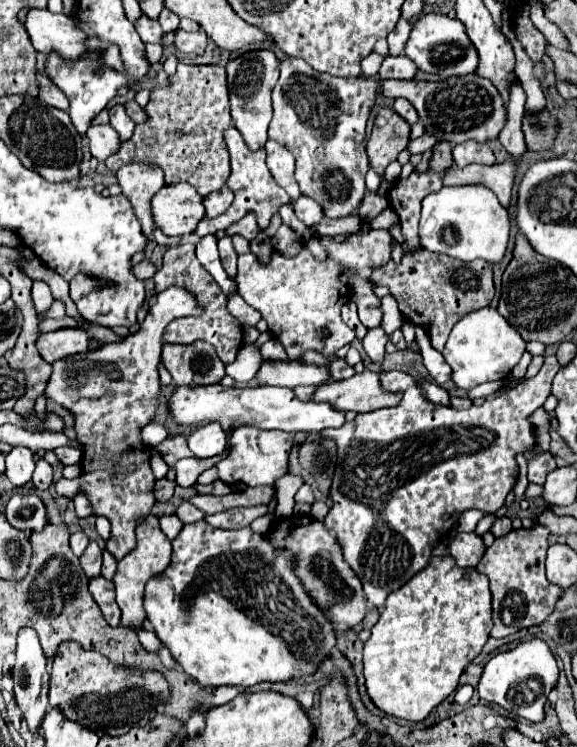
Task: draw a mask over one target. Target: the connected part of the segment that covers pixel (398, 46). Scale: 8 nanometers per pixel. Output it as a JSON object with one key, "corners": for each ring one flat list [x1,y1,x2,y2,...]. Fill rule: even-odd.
{"corners":[[399,19,395,31,387,37,387,41,389,41,389,53,391,55,401,55,403,53,405,43,409,39,409,33,411,33,411,23,407,19]]}

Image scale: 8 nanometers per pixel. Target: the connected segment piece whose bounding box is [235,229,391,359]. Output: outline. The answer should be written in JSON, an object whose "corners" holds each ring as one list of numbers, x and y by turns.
{"corners":[[371,229,369,235,347,235,343,243,337,243,333,237,319,237,319,243,327,251,327,259,323,261,311,255,307,243,293,257,283,257,275,251,267,263,253,255,239,255,237,293,261,313,269,333,285,347,289,359,297,359,309,349,319,351,327,359,345,343,351,343,355,331,341,319,341,307,351,299,351,293,339,277,347,269,373,269,391,259,391,235,387,231]]}

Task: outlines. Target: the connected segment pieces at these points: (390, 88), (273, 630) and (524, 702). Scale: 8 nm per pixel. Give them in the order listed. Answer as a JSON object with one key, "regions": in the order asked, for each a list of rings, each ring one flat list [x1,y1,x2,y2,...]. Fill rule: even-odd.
{"regions":[[[477,73,465,77,449,77,445,81,417,81,417,79,389,79,383,81,385,97,405,97,419,113,419,121,437,141,463,143,469,139,491,141,499,137,505,125,505,105,497,87]],[[187,523,179,531,179,535,173,539,173,557,169,567,147,581,145,585,145,611,147,619,153,625,153,631,157,633,159,641,171,651,173,659,181,665,181,669,199,685,203,687,221,687,221,685,241,685,251,687,261,681,285,681,289,677,301,677,301,675,313,675,323,659,329,657,331,649,335,647,335,635,331,629,331,623,317,611,315,603,305,595,301,583,297,583,293,575,293,557,287,551,277,551,269,545,269,541,263,535,255,535,253,531,237,531,235,535,227,535,223,529,215,529,215,535,207,535,207,523]],[[531,639,531,641,519,643,511,651,501,651,493,655,483,669,477,691,483,701,497,703,517,717,523,717,533,723,541,723,545,719,547,695,555,687,557,675,559,675,559,669,547,643,541,639]]]}

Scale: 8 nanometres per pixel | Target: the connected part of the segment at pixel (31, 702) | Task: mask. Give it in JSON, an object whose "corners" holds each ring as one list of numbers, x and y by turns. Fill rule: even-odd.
{"corners":[[21,627,17,633,17,651,15,651,15,667,11,671,15,681,15,701,29,725,31,731,37,731,49,703,47,703,47,691,49,691,49,673,45,669,47,657,43,655,43,649,39,645,39,637,31,627]]}

